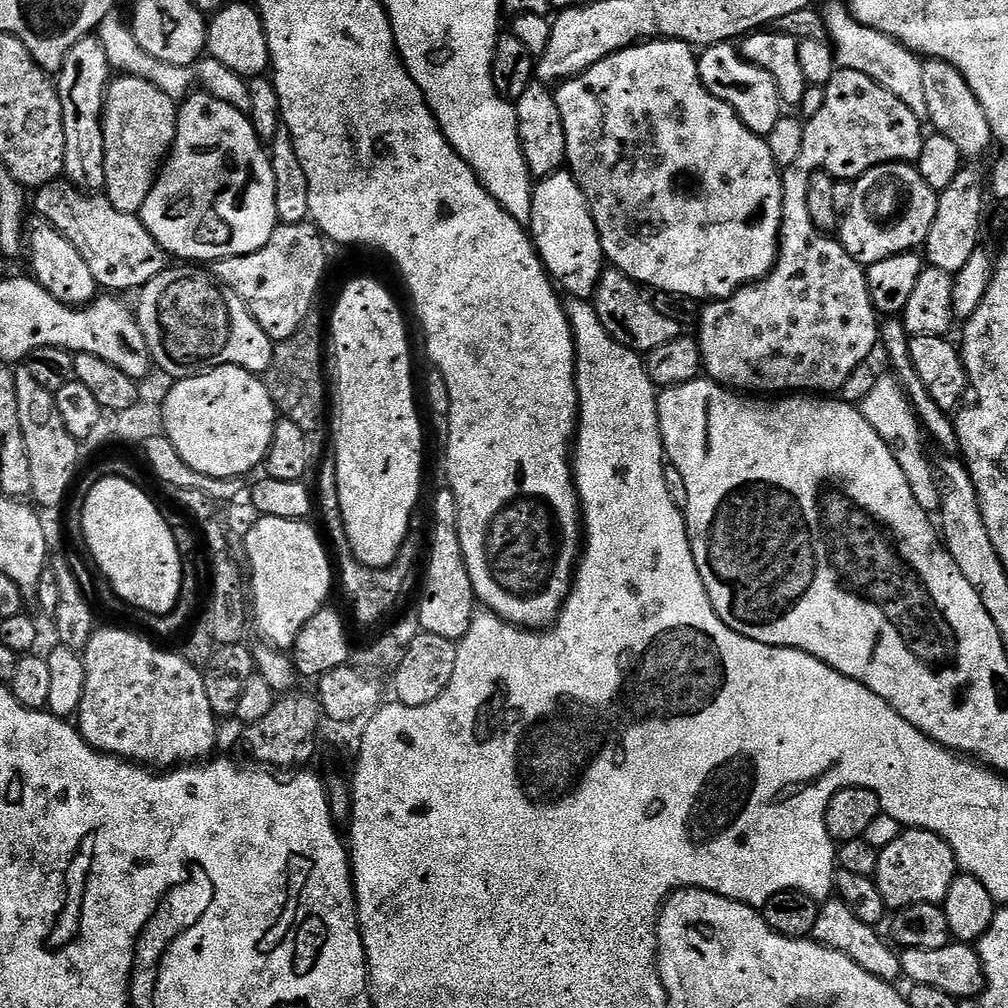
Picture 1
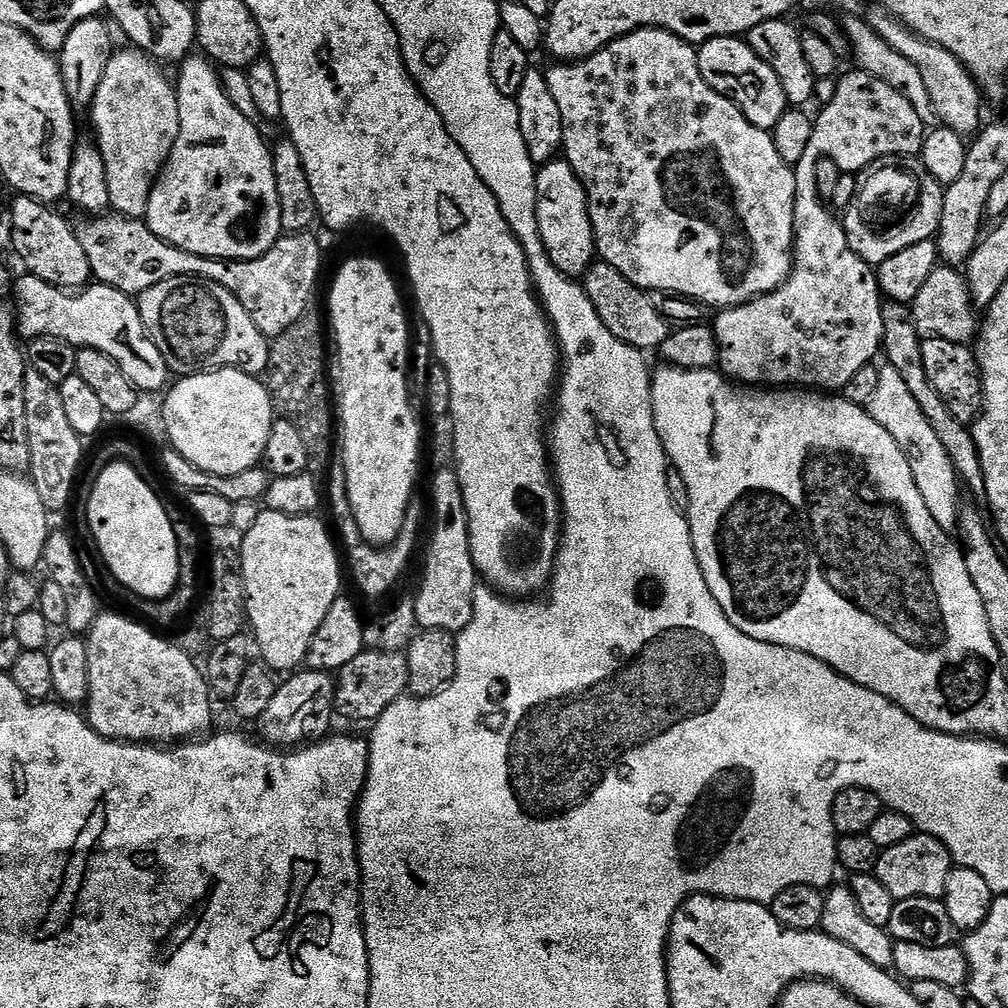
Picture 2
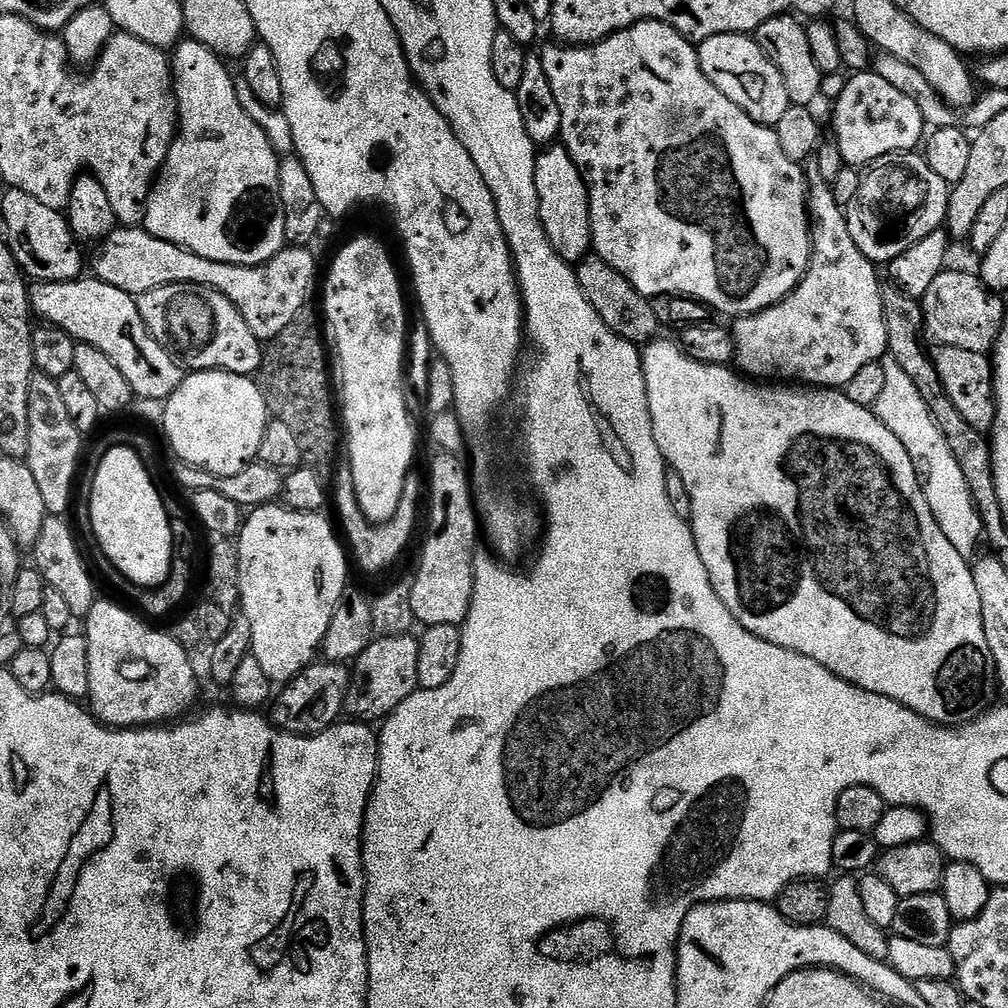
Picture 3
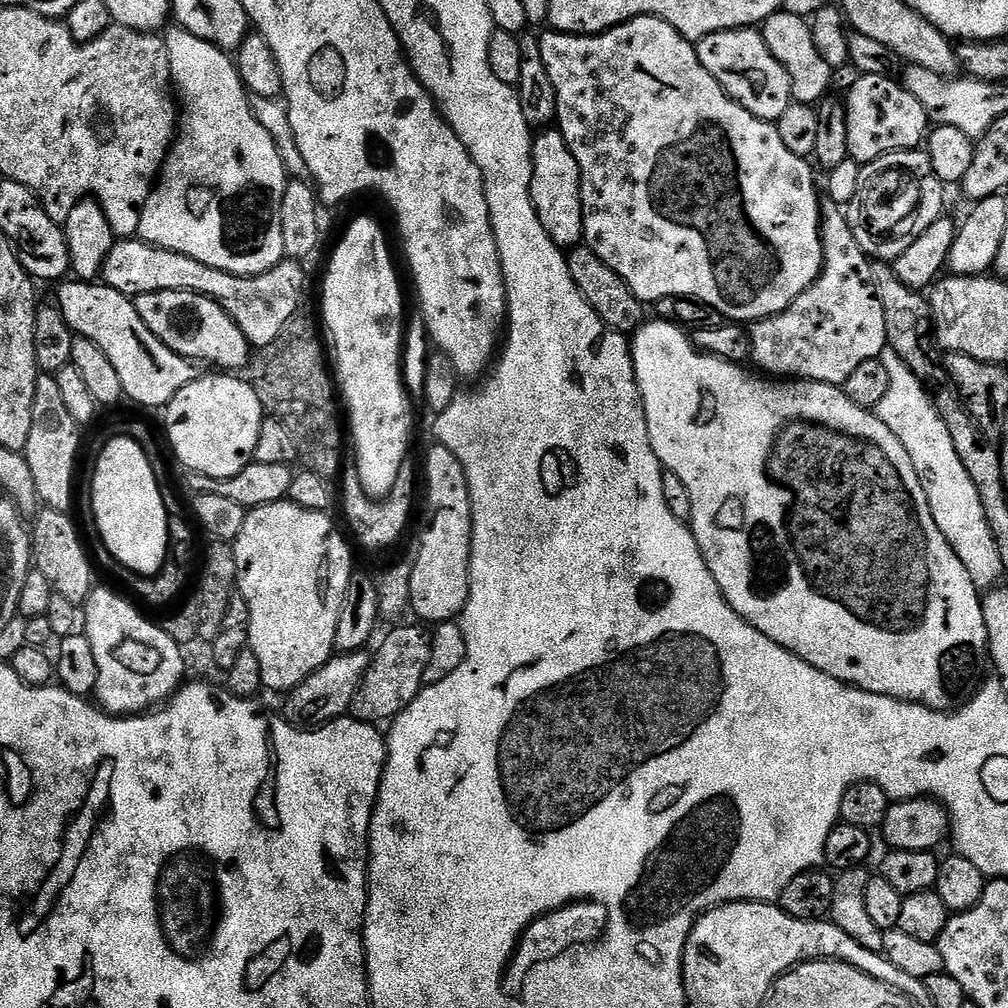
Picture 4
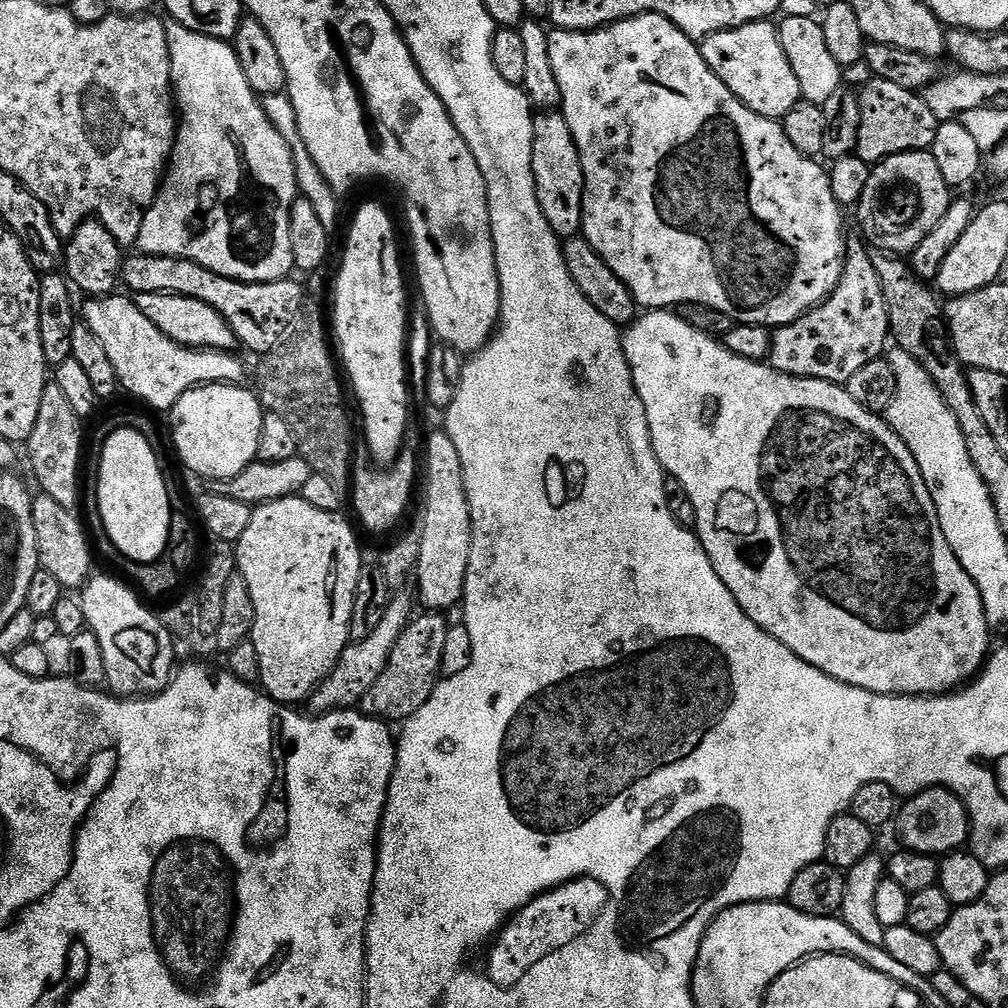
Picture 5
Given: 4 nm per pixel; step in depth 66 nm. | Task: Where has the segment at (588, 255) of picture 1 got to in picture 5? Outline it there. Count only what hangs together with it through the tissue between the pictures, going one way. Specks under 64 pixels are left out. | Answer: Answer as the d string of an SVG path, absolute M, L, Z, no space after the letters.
M544 110L532 121L532 169L534 170L534 186L538 194L538 206L542 206L542 214L546 222L561 238L577 235L581 231L582 198L584 197L584 175L578 158L578 150L574 146L574 138L570 134L570 126L566 126L566 118L559 110Z

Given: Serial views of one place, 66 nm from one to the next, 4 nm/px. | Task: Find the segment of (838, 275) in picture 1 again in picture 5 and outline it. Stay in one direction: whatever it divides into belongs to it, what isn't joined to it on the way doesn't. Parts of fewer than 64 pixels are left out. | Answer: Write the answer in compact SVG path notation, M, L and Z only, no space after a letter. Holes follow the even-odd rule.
M875 78L859 89L860 125L857 128L855 155L869 162L879 162L899 152L931 149L938 121L926 106L923 95L894 86L889 80ZM863 243L860 244L847 245L840 277L828 299L799 316L794 322L783 324L772 332L767 363L774 371L787 376L812 376L816 380L829 380L832 384L844 386L847 385L850 374L854 374L854 370L866 366L866 362L877 359L885 351L884 339L887 341L890 336L886 302L882 298L878 273L874 271L873 253Z

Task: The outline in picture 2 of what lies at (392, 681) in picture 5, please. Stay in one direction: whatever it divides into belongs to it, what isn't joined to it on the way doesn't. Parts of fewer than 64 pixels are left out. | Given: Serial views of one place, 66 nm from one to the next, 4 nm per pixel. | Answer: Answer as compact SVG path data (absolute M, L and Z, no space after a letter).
M366 650L346 662L334 676L336 712L348 720L374 722L399 696L408 692L408 657L403 651L374 652Z

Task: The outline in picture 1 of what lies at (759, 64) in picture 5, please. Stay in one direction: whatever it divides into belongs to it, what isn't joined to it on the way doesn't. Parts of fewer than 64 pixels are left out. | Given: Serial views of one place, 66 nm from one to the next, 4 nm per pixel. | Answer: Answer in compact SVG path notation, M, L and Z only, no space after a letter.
M728 42L705 47L699 53L698 63L704 89L730 105L750 131L767 138L770 130L774 130L774 122L778 122L782 115L782 101L778 86L774 86L774 78L770 78L766 70L743 60L739 51Z

